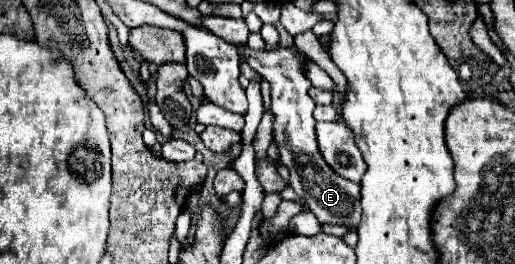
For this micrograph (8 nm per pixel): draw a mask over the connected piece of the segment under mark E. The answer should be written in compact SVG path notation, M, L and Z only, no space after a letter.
M240 45L240 55L244 61L262 75L272 85L272 113L274 113L274 141L280 145L280 163L290 169L290 185L298 199L308 205L308 209L318 217L320 223L346 225L356 229L360 223L360 183L340 177L324 161L318 141L316 141L316 119L314 101L308 95L312 87L306 77L308 57L298 47L280 47L276 51L254 51L248 45Z

